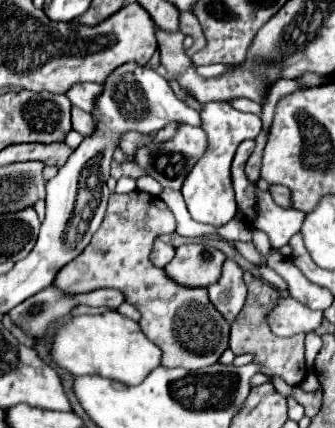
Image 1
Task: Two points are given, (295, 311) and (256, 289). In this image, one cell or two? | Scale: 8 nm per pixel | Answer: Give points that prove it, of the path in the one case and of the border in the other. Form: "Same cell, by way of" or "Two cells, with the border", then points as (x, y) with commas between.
Two cells, with the border (284, 295), (270, 313), (268, 323), (273, 334), (277, 336), (286, 339), (301, 337)

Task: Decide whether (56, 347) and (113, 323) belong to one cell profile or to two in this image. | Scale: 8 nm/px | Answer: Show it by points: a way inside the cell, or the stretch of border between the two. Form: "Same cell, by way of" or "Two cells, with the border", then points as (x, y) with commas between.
Same cell, by way of (86, 344)

